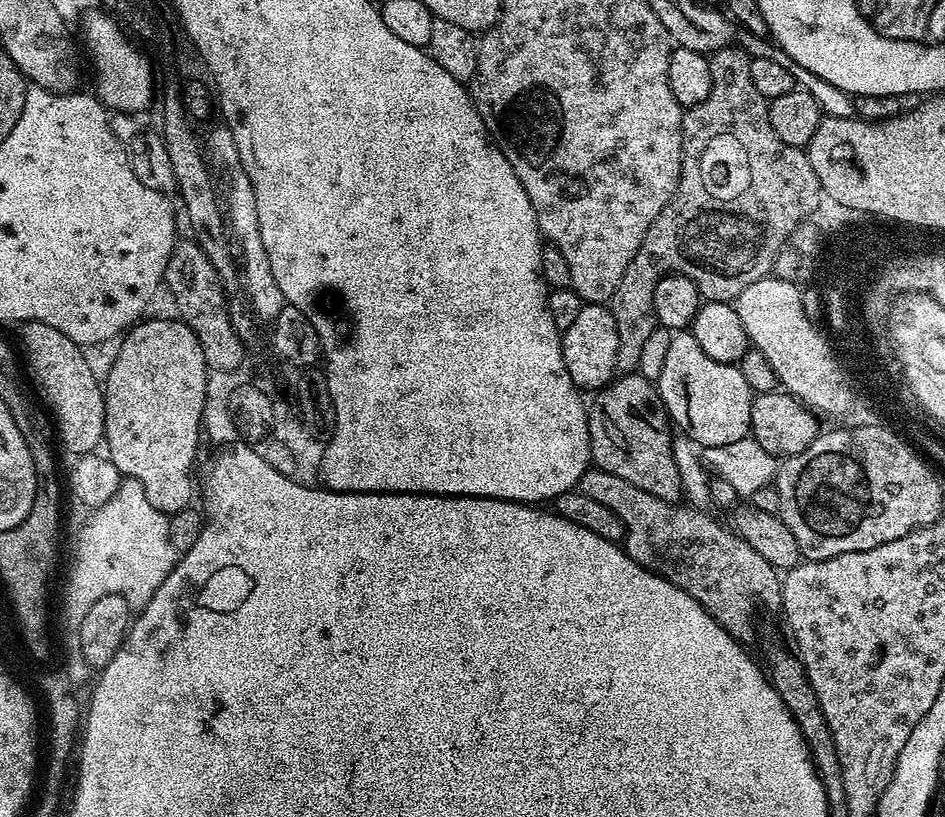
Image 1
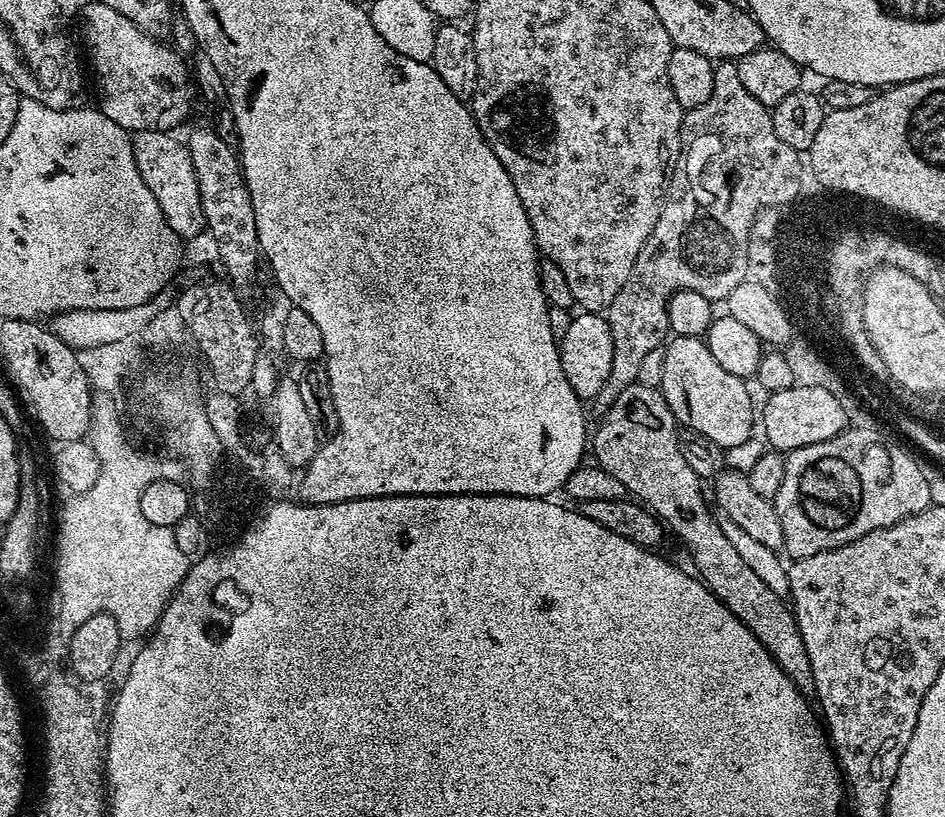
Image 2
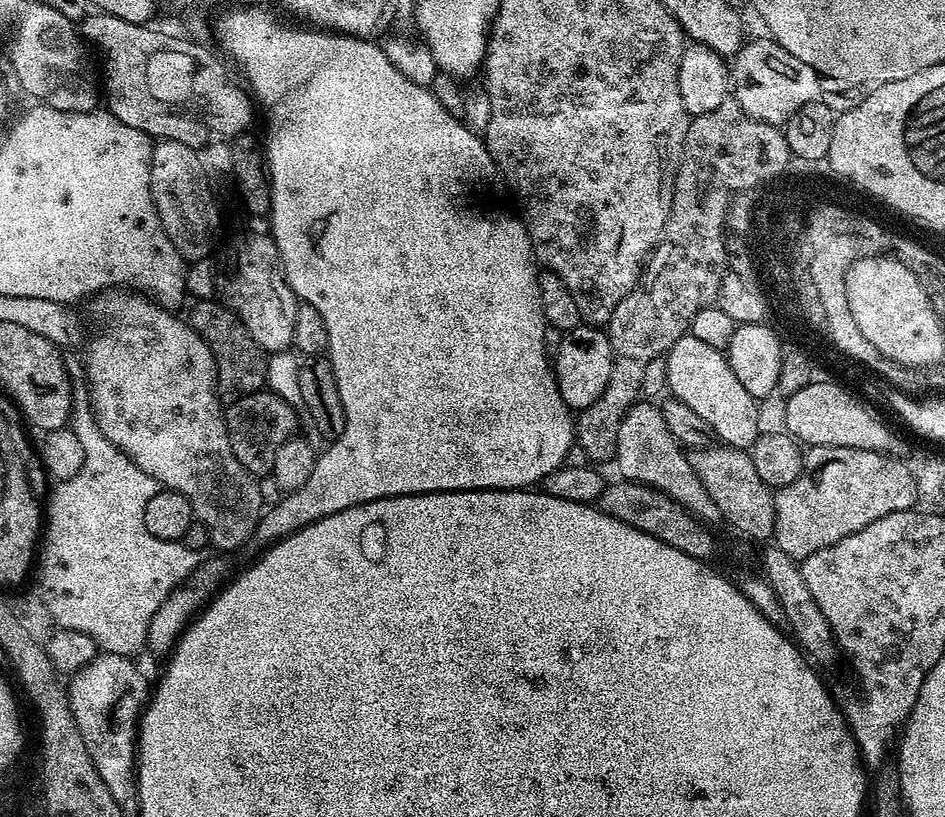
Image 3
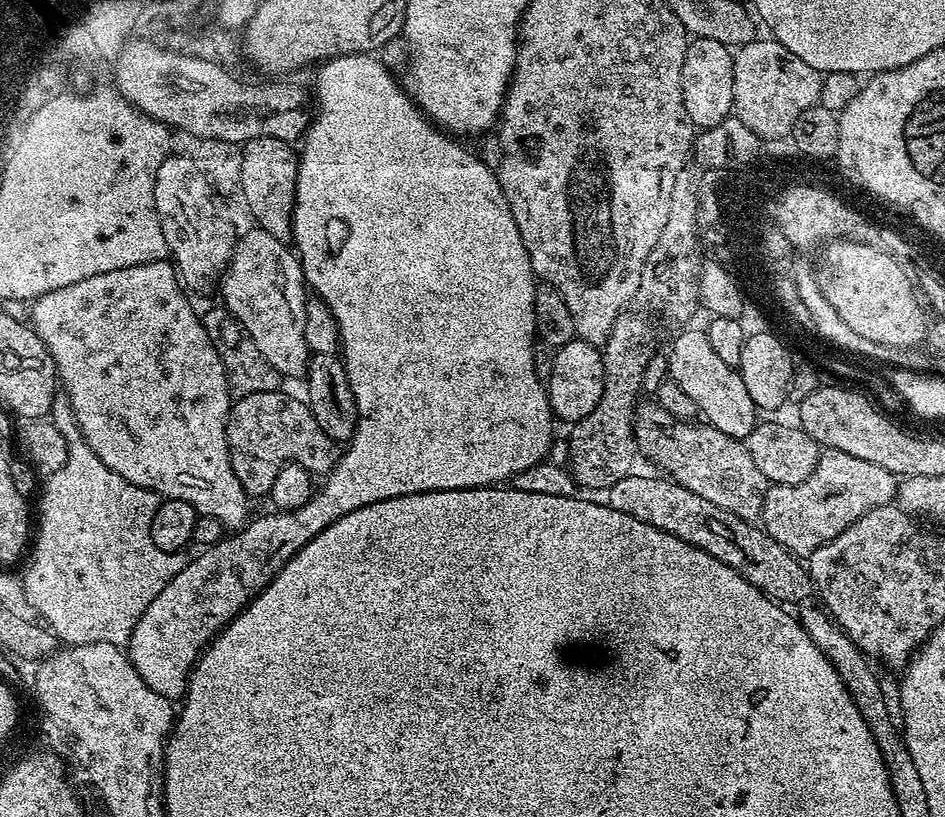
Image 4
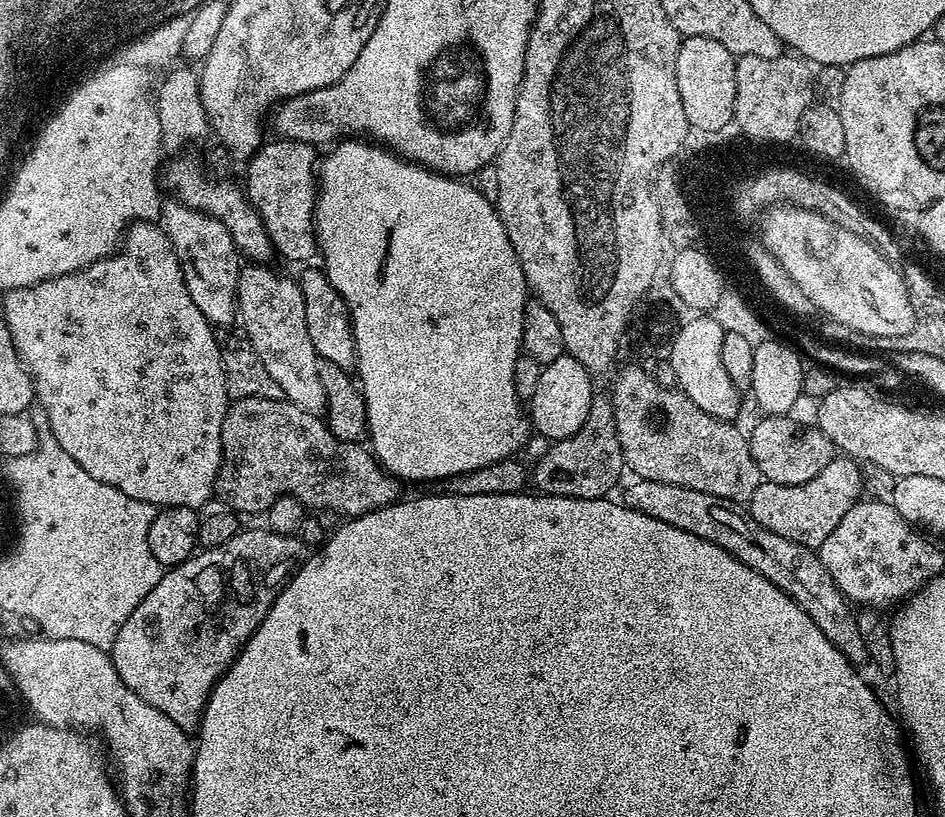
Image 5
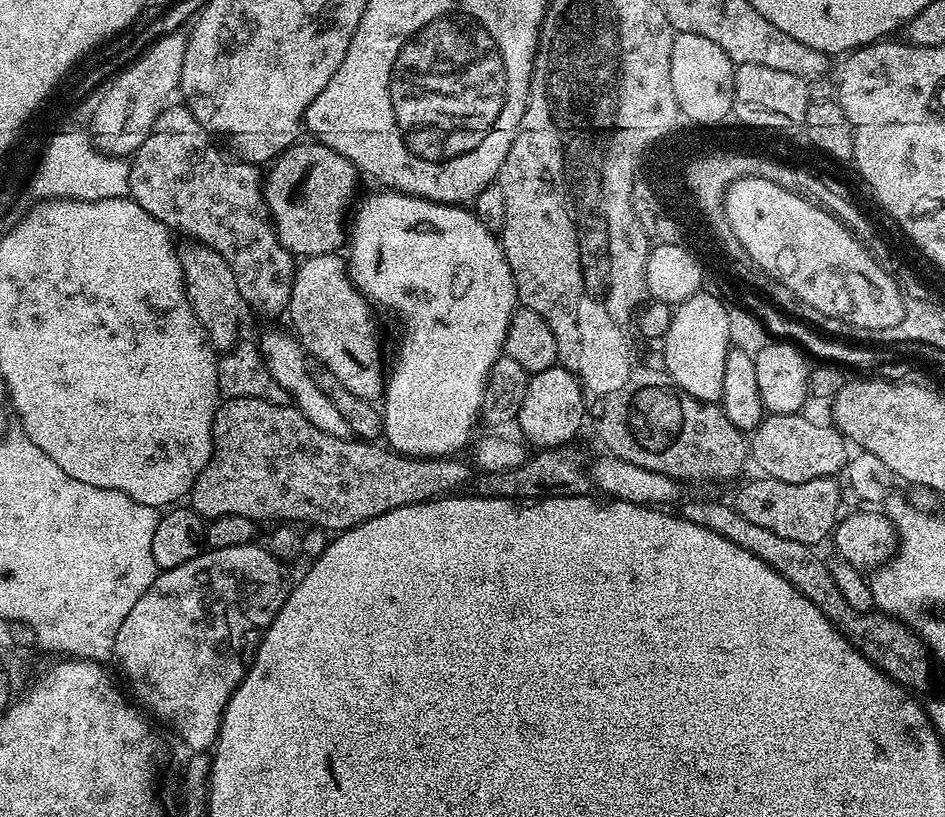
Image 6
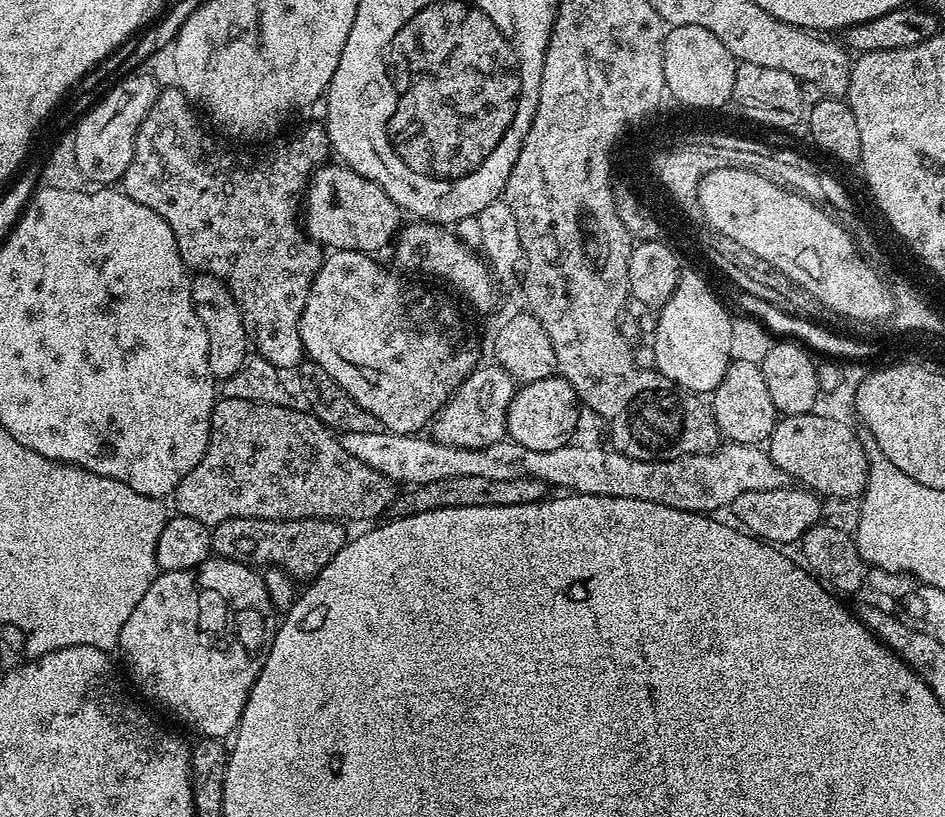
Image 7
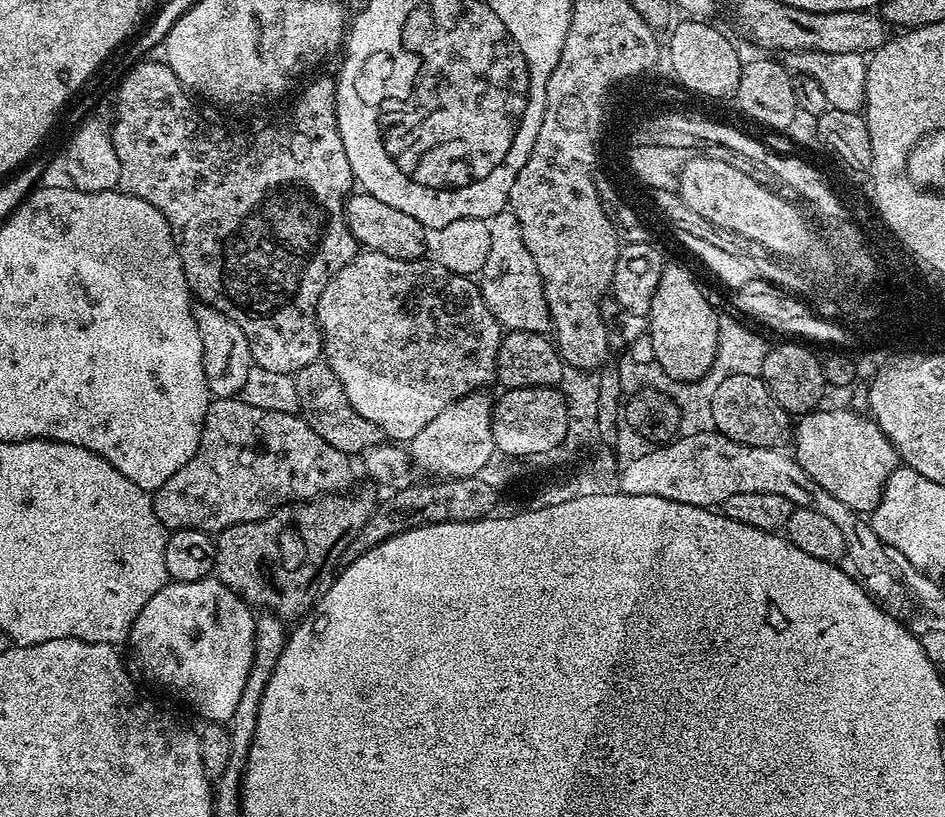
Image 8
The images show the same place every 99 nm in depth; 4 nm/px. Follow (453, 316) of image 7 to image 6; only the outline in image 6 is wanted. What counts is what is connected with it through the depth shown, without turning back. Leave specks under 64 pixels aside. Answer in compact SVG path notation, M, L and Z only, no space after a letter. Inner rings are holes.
M334 252L318 254L297 263L294 286L286 309L286 316L292 319L291 331L304 347L305 353L313 361L325 364L330 374L334 374L334 378L338 378L338 382L350 390L350 394L358 394L358 398L371 401L383 393L386 383L386 360L384 364L380 357L380 336L376 333L375 314L373 305L352 284L343 255Z

